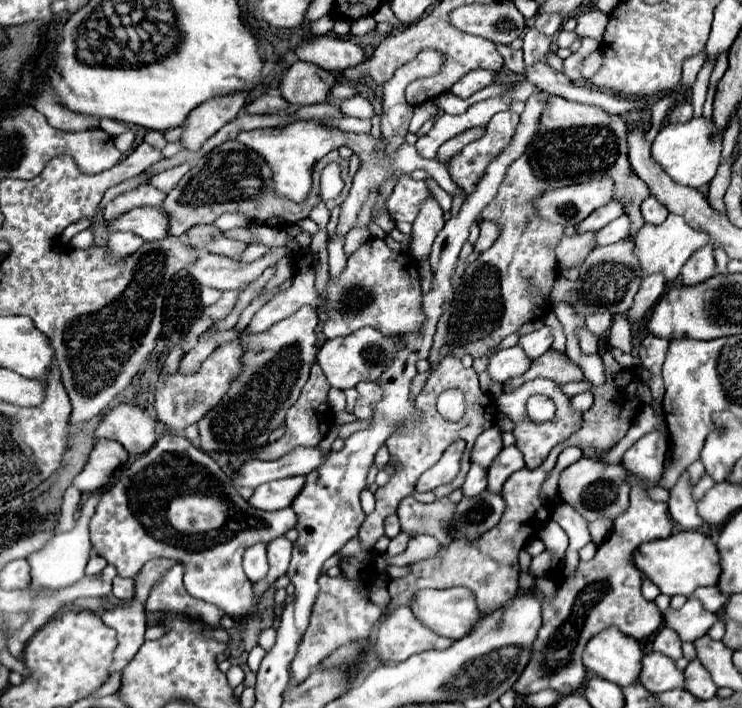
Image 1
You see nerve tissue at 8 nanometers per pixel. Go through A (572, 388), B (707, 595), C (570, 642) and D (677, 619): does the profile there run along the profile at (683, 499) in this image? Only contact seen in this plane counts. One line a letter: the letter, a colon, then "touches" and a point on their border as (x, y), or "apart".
A: apart
B: apart
C: touches (669, 513)
D: apart

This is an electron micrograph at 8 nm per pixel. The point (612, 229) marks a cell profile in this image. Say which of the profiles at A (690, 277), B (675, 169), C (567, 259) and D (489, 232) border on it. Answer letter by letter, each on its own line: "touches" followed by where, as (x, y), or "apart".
A: apart
B: apart
C: touches (593, 240)
D: apart

